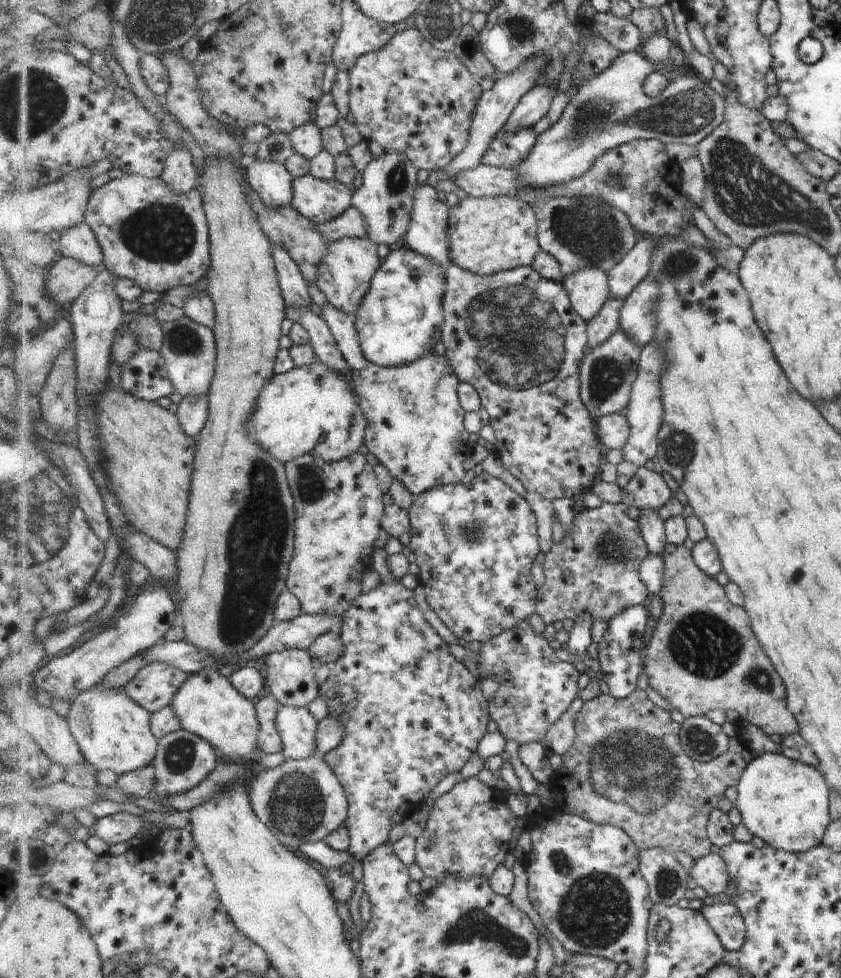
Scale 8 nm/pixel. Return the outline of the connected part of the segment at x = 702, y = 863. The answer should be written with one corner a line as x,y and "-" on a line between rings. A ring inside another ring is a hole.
713,853
696,859
689,874
698,886
713,896
725,894
729,888
729,881
732,880
727,863
719,854

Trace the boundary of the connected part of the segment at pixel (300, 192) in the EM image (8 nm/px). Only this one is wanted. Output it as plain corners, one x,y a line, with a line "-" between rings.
311,174
301,178
296,178
293,181
294,197
292,205
303,216
309,217
317,225
328,223
335,220
353,207
354,189
349,185
343,184
337,178
332,181
324,181
318,179

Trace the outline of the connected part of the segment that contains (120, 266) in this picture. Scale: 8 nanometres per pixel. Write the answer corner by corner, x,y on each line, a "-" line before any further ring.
124,174
121,178
110,180
92,192
84,222
93,229
93,232
97,235
99,244
102,246
104,267
109,269
119,279
132,280
139,286
142,292
158,292
163,296
171,288
177,288
177,286
181,286
182,284
195,285
201,278
207,278
208,276
212,263
210,228
208,225
208,216
204,211
204,199
202,194
199,194
197,188
186,193
178,193
162,178
154,179
141,175

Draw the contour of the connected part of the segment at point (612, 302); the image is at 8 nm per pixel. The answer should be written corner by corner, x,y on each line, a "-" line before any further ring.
610,296
601,312
588,322
588,348
586,352
603,344
622,328
620,320
623,307
624,300
622,298

